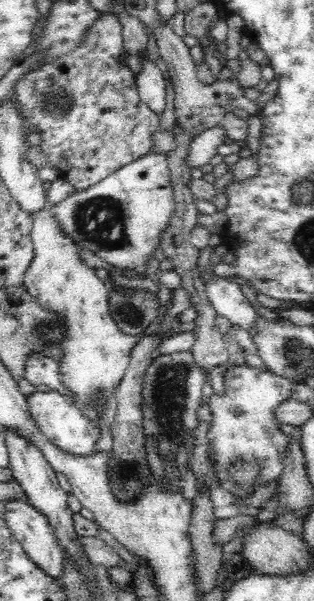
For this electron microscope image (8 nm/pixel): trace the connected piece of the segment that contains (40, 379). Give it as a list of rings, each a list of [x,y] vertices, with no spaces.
[[[30,354],[25,359],[26,380],[34,387],[45,385],[52,389],[52,392],[60,393],[72,401],[72,394],[62,386],[60,374],[60,362],[44,354]]]

